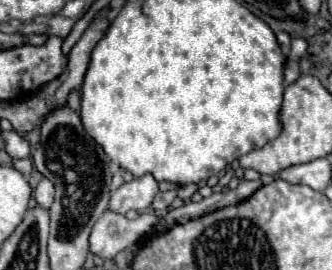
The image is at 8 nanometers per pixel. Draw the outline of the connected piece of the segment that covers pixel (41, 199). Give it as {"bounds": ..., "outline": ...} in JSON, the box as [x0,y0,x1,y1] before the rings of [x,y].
{"bounds":[33,178,55,208],"outline":[[[43,178],[43,180],[37,184],[35,192],[33,192],[37,204],[43,204],[43,208],[49,208],[49,206],[51,206],[53,194],[55,194],[55,186],[53,186],[53,182],[47,180],[47,178]]]}

